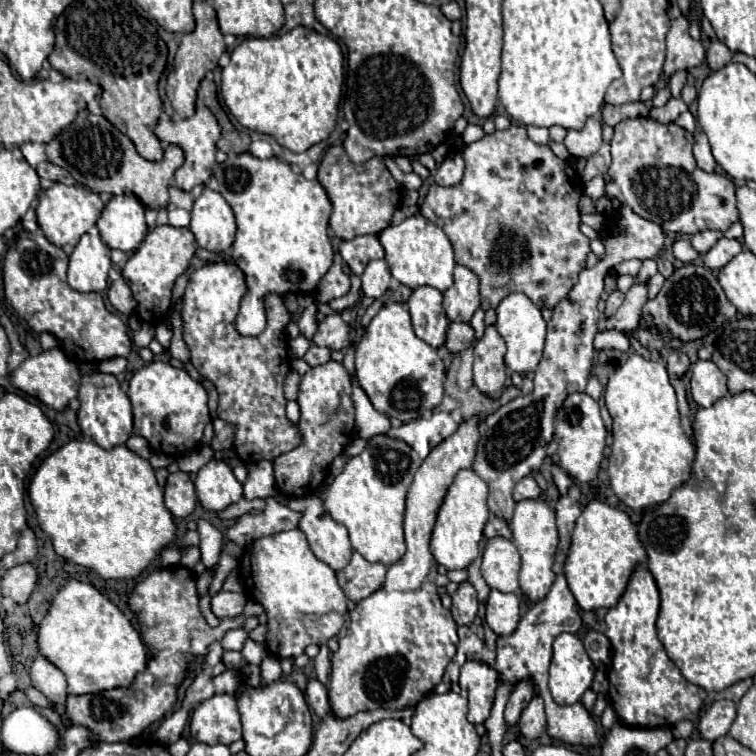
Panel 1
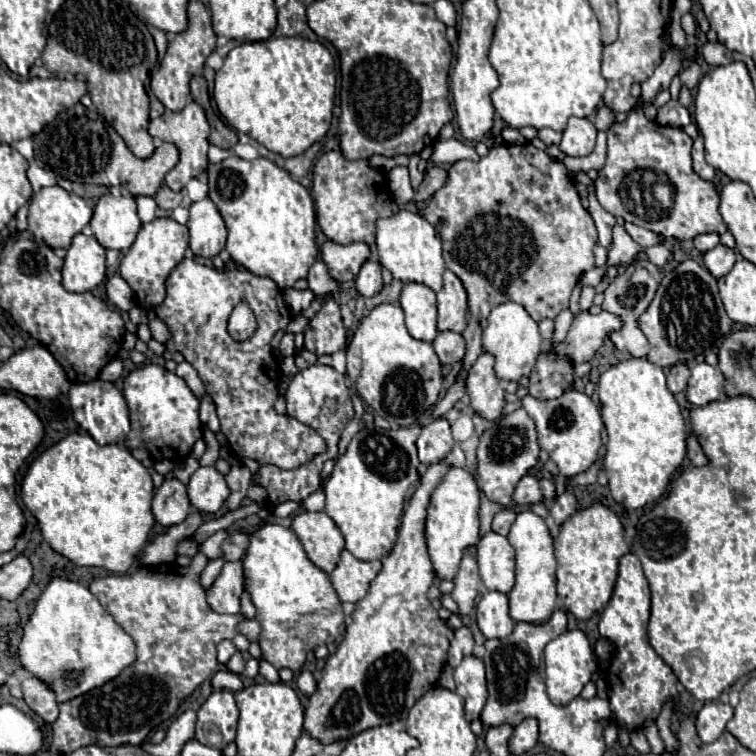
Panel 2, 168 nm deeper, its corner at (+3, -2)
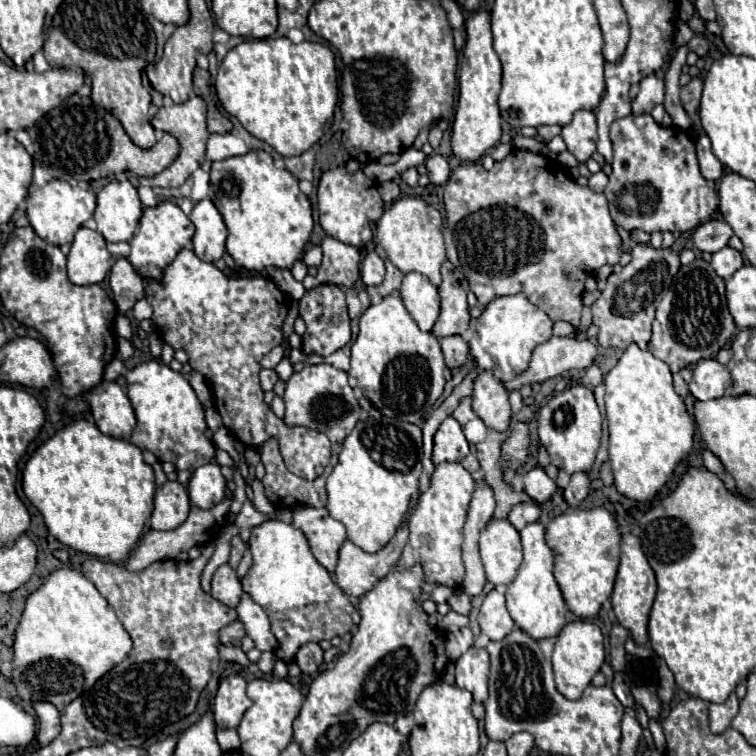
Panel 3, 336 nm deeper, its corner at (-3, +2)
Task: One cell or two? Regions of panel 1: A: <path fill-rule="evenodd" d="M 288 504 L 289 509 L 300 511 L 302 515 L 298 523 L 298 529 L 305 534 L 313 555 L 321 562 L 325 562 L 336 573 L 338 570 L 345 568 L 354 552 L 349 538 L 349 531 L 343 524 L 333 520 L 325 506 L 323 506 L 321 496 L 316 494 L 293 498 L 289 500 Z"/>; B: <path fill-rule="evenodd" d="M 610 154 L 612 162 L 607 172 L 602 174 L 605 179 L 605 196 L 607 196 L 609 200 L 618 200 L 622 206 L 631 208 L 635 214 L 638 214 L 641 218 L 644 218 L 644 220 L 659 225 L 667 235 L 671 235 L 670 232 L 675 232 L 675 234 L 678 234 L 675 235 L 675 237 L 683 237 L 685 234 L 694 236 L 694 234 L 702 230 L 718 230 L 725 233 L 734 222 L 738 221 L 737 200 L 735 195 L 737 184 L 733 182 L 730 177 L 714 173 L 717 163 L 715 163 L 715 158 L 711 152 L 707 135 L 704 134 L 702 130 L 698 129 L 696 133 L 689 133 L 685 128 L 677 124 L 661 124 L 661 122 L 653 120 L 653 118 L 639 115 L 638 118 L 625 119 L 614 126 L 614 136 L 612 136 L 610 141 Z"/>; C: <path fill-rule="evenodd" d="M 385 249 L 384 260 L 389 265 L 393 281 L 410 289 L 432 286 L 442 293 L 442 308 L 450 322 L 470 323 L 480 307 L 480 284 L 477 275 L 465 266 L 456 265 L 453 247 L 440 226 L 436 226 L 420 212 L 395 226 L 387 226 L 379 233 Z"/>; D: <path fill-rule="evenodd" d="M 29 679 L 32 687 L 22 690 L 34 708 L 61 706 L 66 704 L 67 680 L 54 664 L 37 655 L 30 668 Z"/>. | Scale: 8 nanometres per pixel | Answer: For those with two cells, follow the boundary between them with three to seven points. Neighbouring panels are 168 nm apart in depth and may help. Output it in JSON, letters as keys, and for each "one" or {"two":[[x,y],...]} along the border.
{"A":"one","B":{"two":[[694,133],[691,142],[691,152],[695,163],[705,171],[713,173]]},"C":{"two":[[456,265],[452,272],[451,286],[442,293]]},"D":{"two":[[31,687],[39,691],[52,705]]}}

